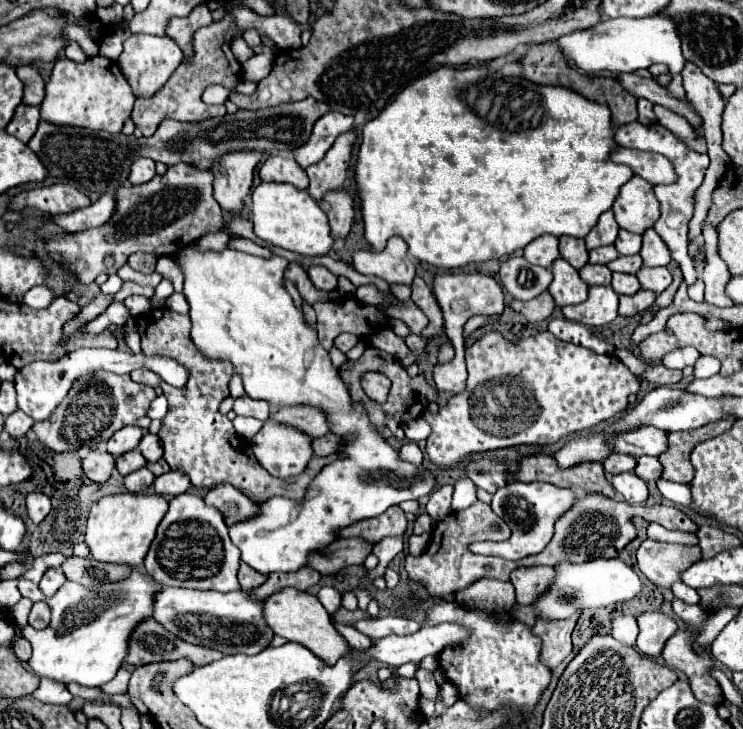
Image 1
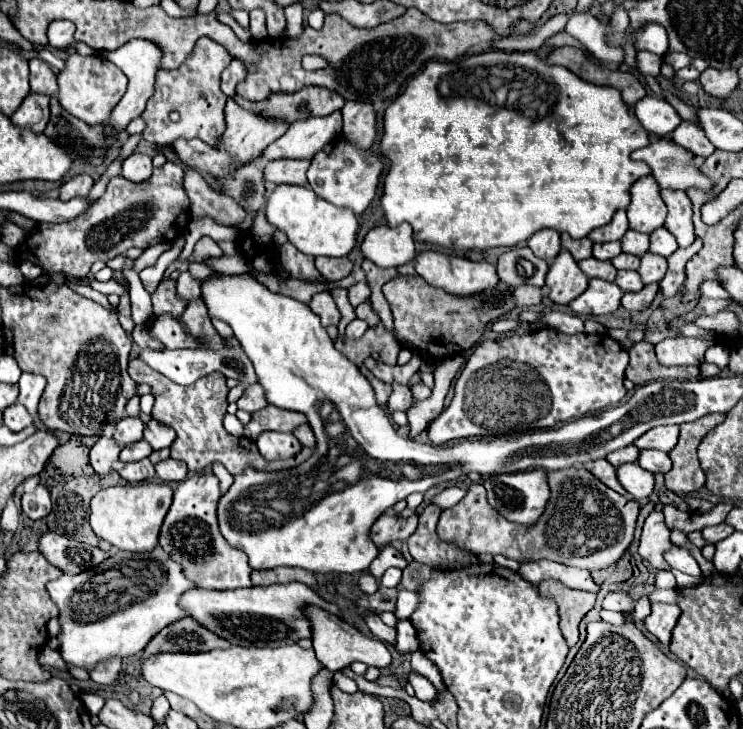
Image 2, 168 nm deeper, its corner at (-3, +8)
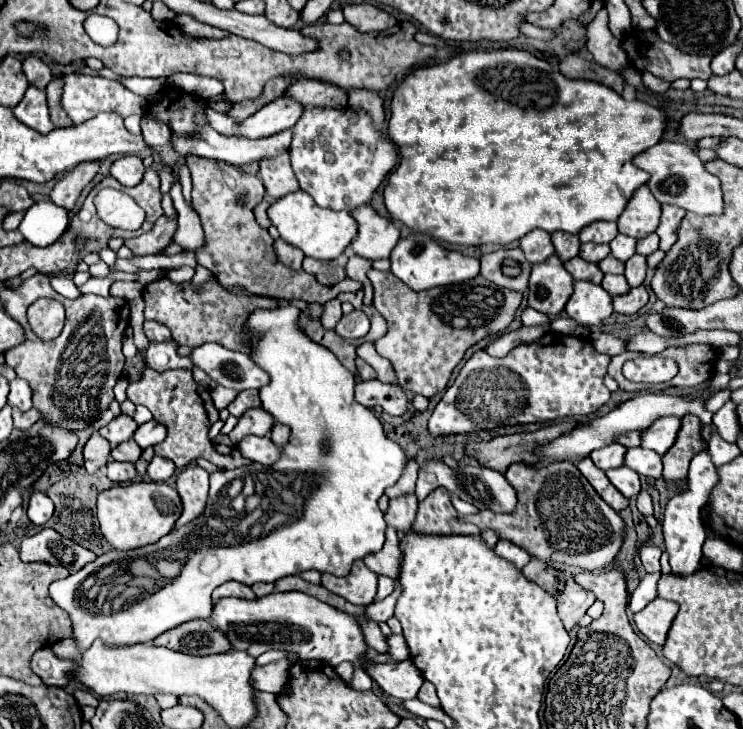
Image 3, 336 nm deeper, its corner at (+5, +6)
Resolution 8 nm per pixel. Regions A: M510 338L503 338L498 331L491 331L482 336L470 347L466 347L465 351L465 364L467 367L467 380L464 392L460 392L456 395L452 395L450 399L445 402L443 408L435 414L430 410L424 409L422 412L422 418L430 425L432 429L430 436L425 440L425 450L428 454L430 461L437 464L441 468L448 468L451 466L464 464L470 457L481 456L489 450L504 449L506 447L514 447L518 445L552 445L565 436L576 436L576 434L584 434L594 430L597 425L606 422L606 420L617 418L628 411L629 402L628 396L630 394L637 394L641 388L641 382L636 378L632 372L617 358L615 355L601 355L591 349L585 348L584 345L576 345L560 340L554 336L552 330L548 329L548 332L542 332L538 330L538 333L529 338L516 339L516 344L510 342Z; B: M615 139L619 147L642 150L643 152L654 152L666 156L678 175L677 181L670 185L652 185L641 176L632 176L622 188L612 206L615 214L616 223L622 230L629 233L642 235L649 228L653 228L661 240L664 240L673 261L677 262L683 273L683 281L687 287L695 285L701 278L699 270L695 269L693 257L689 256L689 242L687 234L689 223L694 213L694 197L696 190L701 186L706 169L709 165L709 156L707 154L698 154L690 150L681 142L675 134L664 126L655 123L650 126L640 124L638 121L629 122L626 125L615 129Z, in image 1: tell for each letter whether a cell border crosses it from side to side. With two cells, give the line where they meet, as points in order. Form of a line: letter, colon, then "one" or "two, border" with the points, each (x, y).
A: one
B: two, border (654, 187), (653, 191), (658, 202), (660, 215), (653, 224), (653, 227)

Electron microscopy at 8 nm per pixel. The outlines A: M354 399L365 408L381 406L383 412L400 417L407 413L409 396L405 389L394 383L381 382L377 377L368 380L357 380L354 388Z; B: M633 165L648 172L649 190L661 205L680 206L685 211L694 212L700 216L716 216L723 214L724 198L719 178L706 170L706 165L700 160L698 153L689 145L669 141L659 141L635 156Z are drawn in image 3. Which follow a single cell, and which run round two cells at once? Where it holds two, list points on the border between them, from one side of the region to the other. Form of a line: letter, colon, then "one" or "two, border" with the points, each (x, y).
A: one
B: one

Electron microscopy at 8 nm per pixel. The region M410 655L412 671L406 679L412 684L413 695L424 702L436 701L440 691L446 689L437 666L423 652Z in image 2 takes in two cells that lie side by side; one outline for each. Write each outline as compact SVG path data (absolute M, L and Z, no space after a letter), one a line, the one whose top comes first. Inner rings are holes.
M417 651L411 655L411 668L415 674L420 674L421 676L427 678L430 682L433 683L435 688L439 691L445 690L443 679L440 677L439 670L423 652Z
M411 671L406 679L408 683L412 684L413 695L416 698L424 702L436 701L440 691L427 678Z

